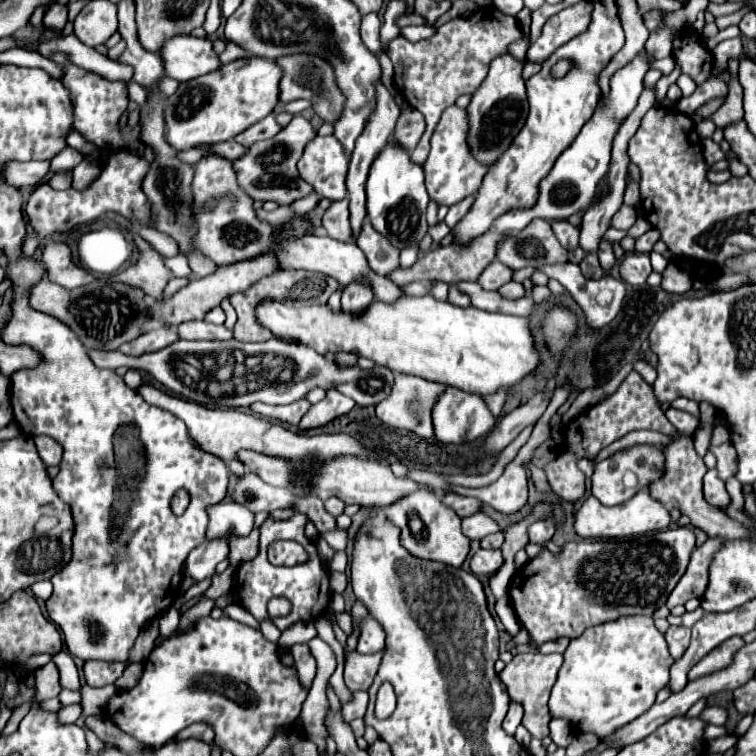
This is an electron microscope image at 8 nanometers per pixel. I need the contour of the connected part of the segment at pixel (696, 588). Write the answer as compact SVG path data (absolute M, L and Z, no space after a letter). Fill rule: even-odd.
M708 539L702 547L694 549L688 571L684 573L684 577L678 581L678 585L674 587L674 591L668 597L668 607L676 607L686 603L688 599L696 597L700 599L704 589L706 589L706 573L708 573L708 565L714 557L714 553L720 549L724 539Z

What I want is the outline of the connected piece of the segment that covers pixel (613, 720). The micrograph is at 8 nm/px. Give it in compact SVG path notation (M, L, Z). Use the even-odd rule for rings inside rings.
M620 617L618 621L594 625L570 641L558 681L552 687L550 713L552 717L568 719L576 731L594 731L598 737L606 737L606 733L626 725L654 705L656 693L668 683L672 665L674 657L668 651L664 635L654 627L652 617Z

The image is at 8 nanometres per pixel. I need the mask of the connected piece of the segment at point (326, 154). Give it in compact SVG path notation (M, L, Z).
M316 137L297 163L300 177L314 185L316 193L330 201L346 197L346 173L350 155L336 137Z

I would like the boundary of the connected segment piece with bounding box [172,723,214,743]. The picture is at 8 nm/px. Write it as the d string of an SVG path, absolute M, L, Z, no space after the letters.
M198 723L198 725L190 725L190 727L186 727L184 731L180 731L172 741L182 741L182 739L190 739L190 737L200 739L200 741L206 741L206 743L212 743L214 731L210 729L210 725Z

